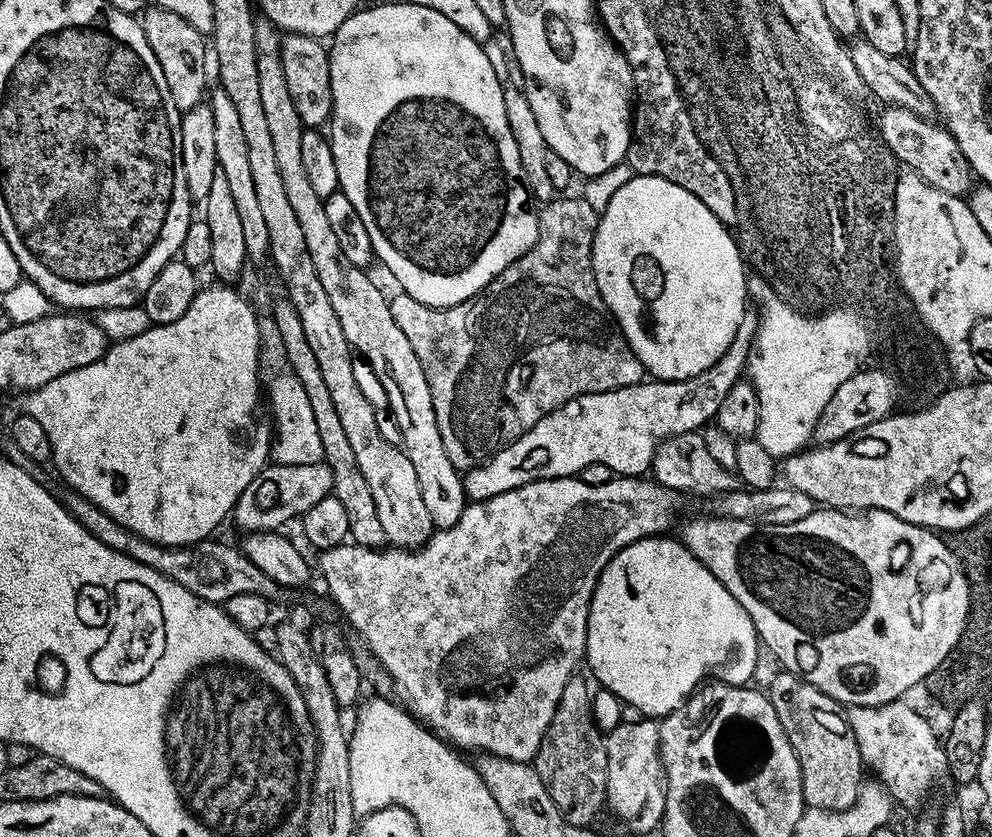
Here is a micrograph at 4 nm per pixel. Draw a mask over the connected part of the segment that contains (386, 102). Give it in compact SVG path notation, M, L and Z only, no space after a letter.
M384 2L381 8L368 8L357 11L349 18L340 31L334 37L336 45L330 48L330 59L332 61L332 93L334 94L334 106L332 107L332 119L330 121L330 141L334 154L334 162L337 163L338 178L340 179L339 191L346 197L350 198L350 202L354 206L354 210L358 210L358 214L362 218L362 222L366 226L366 234L370 234L370 242L372 250L377 261L380 260L388 267L388 272L401 284L403 295L414 298L418 303L425 304L427 308L457 308L459 304L469 303L481 294L487 293L499 281L500 277L508 271L509 268L520 263L525 256L531 252L532 247L540 241L540 221L541 213L536 213L537 205L534 203L533 192L531 186L528 185L526 171L522 166L522 155L519 153L518 142L514 138L514 131L510 128L510 120L507 117L505 85L500 85L500 76L497 65L493 64L489 53L485 47L475 42L472 37L465 34L462 29L450 22L449 18L444 17L440 13L436 13L432 9L418 8L414 6L406 6L402 3L392 5Z

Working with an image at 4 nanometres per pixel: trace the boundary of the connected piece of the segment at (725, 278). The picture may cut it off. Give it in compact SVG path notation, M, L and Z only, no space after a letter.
M660 177L632 178L629 184L624 184L612 196L608 209L603 209L602 219L596 230L596 241L594 242L594 274L598 282L598 290L602 294L605 306L607 306L611 319L618 325L619 331L623 332L624 339L632 347L632 352L642 362L645 373L653 381L666 384L686 384L699 381L711 373L712 368L732 349L736 336L745 327L744 315L748 312L748 296L750 300L750 288L748 292L748 272L745 254L737 237L725 227L724 221L719 220L710 209L707 208L698 197L690 194L682 186L674 182L666 181Z

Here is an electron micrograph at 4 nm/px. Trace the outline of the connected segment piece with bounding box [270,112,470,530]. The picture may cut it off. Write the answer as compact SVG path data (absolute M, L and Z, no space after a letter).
M272 112L270 134L274 138L282 180L288 180L286 194L290 197L290 206L294 206L294 214L298 214L298 223L302 225L302 234L306 237L306 250L310 258L314 258L314 270L318 270L322 287L326 289L326 295L338 314L338 322L342 322L348 345L357 353L377 353L386 362L393 384L404 400L411 430L411 437L405 441L406 451L410 462L414 462L414 471L418 473L418 486L422 486L426 510L430 510L430 518L437 529L453 528L462 522L464 509L469 507L470 501L464 490L465 477L454 466L454 462L450 462L450 454L446 454L426 370L422 370L422 362L418 362L418 354L414 354L410 338L398 330L398 322L394 322L392 317L389 297L384 297L379 286L372 284L368 274L354 267L346 258L338 242L338 234L334 234L334 226L330 226L330 218L326 218L325 199L314 190L307 177L302 160L304 133L305 130L296 132L296 128L288 124L288 116L284 116L284 124L276 124L276 112Z

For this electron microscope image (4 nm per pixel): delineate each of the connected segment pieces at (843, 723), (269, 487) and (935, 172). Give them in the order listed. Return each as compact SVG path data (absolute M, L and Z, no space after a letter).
M783 675L777 678L770 699L800 759L805 805L813 812L850 811L865 783L866 767L845 709L799 676Z
M325 463L306 465L302 468L269 466L242 494L236 504L234 521L248 534L276 534L283 524L299 521L320 502L333 495L335 478Z
M892 106L886 111L882 118L881 139L891 157L904 164L905 169L918 173L932 188L952 197L965 197L972 188L972 171L951 133L932 126L933 123L909 110Z

